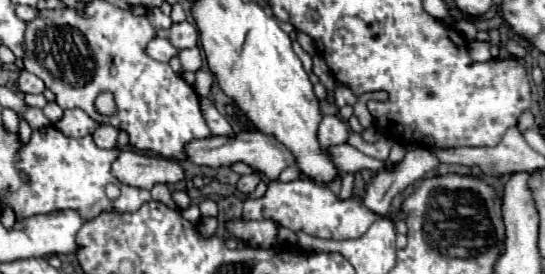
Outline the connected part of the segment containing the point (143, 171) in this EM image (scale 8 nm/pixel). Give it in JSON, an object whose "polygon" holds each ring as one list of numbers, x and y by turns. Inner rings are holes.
{"polygon":[[122,151,112,165,112,175,126,185,152,189,156,183,178,183,186,177,184,167,176,159,148,157,136,151]]}

